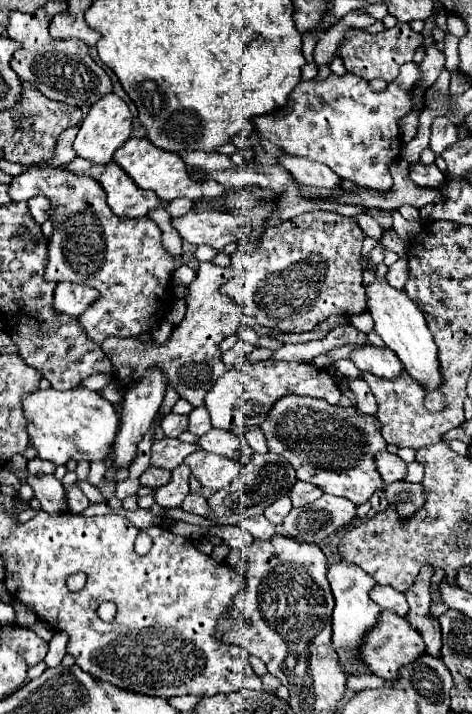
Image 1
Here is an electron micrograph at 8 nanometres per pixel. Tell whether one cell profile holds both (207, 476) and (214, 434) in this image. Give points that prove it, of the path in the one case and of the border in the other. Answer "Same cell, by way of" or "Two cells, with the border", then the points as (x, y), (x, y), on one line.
Two cells, with the border (198, 448), (204, 449), (205, 451), (210, 451), (211, 453), (217, 454), (221, 457), (227, 457), (227, 459), (234, 459), (240, 461)

